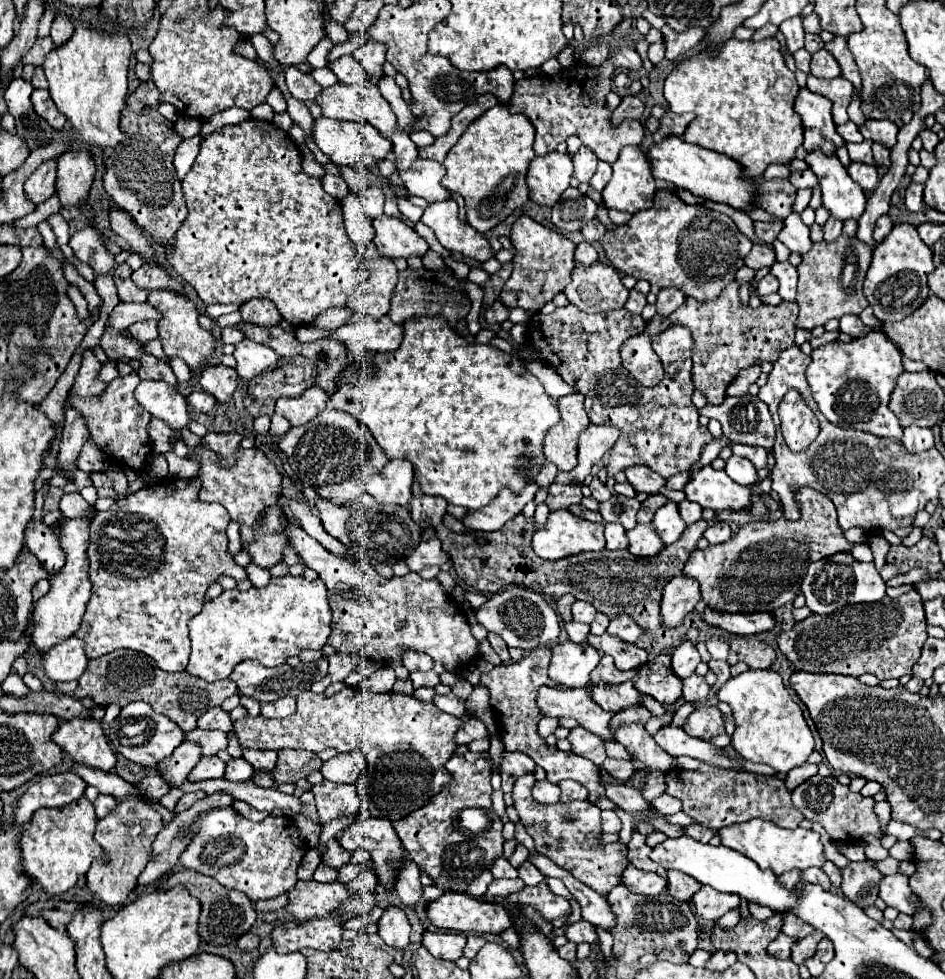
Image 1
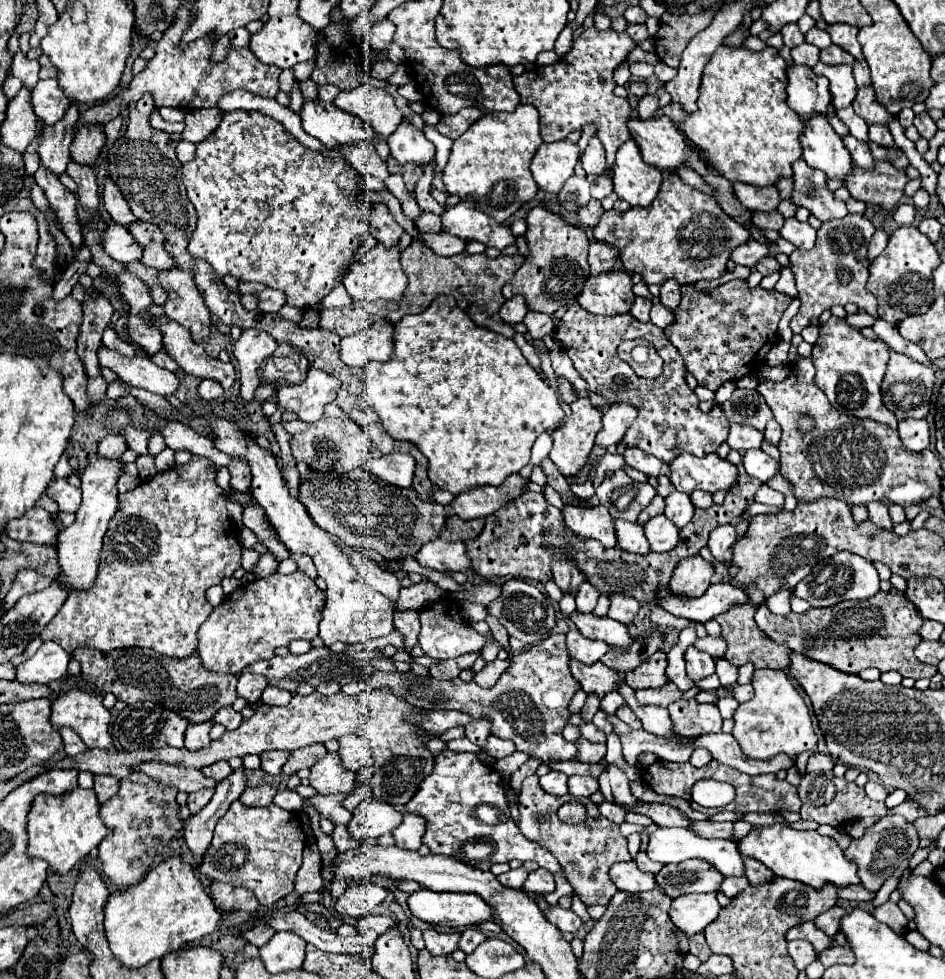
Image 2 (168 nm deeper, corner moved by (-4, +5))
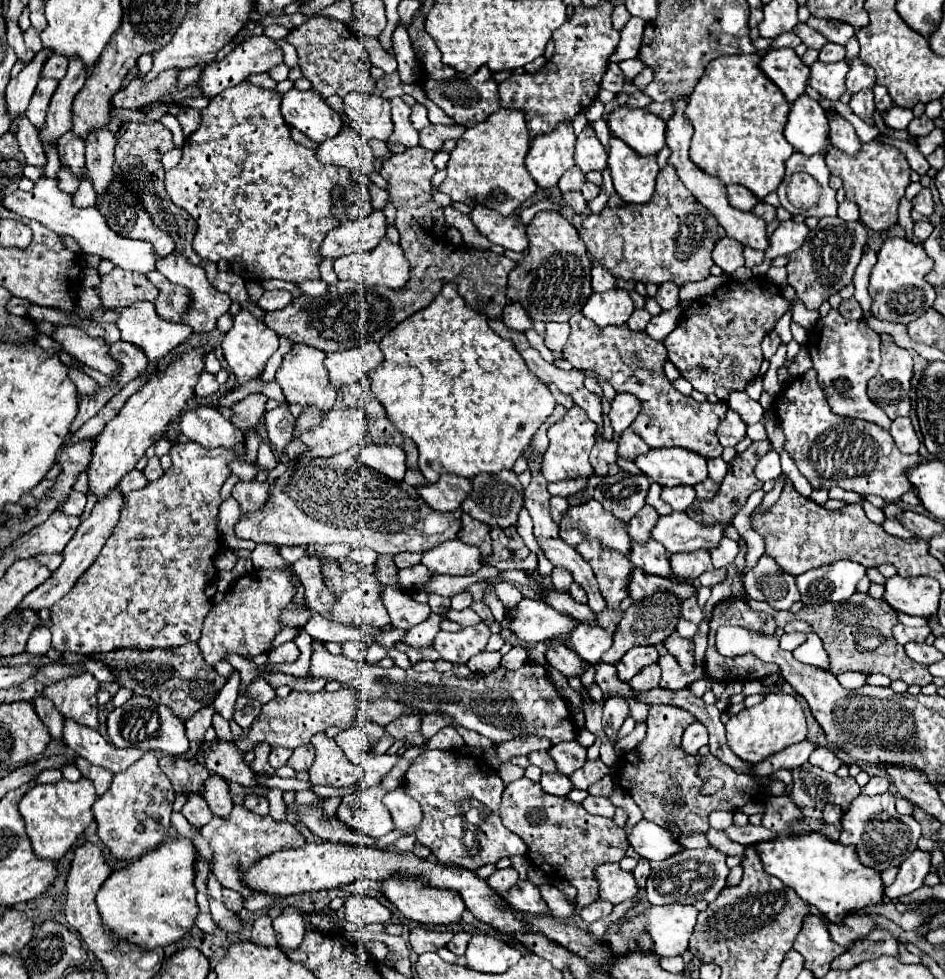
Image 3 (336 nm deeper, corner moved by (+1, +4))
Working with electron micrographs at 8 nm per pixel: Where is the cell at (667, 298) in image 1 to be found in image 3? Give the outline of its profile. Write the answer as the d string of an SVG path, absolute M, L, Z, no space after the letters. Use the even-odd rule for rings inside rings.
M662 283L658 287L658 295L656 295L656 301L662 309L672 309L674 305L680 303L678 299L678 285L674 283Z

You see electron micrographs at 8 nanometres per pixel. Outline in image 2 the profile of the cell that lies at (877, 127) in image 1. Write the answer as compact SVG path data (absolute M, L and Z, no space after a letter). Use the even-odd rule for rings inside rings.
M863 86L857 90L857 96L853 100L853 108L855 112L869 124L889 124L889 120L893 118L887 108L883 108L883 104L879 104L877 100L873 100L873 86Z

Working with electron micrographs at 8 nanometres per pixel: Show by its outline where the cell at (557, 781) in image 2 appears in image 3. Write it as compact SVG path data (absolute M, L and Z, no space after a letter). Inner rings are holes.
M542 773L540 777L540 785L546 793L550 795L568 795L572 791L572 785L570 785L570 779L562 773Z

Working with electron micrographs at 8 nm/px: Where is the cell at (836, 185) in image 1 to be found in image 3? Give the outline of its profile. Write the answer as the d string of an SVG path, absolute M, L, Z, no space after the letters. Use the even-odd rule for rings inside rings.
M808 95L792 103L784 129L786 141L804 155L826 155L830 149L828 117L822 105Z

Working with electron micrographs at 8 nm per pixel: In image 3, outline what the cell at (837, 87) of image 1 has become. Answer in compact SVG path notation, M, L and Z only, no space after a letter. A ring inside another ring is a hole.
M816 61L810 67L808 85L812 89L816 89L822 97L826 97L830 101L838 101L846 91L846 87L844 87L846 73L848 73L848 63L846 61L840 61L840 63Z

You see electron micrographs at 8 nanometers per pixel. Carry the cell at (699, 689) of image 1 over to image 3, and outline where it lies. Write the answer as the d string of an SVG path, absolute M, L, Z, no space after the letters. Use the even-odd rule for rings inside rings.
M672 633L664 641L664 645L666 645L668 653L676 657L676 661L680 663L680 667L686 675L694 671L694 641L692 639L682 639L676 633Z

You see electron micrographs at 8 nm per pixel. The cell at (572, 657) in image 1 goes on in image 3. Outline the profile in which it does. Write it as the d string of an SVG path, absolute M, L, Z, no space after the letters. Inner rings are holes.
M580 623L572 633L570 633L570 647L576 651L578 657L582 657L586 663L600 663L600 655L610 649L612 637L596 623L584 625Z

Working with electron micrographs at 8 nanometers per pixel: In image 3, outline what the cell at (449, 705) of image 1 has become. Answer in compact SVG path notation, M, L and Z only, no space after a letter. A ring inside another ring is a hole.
M318 639L312 641L310 677L324 677L328 681L338 681L342 685L354 687L358 693L386 695L404 705L412 705L422 713L444 713L458 725L478 731L480 735L492 739L494 743L504 743L514 737L546 737L552 745L560 741L576 739L578 729L570 715L568 701L560 695L558 687L550 677L550 665L540 665L528 659L518 671L508 671L498 667L496 671L482 675L472 673L468 679L458 679L452 671L448 673L416 673L414 669L390 667L382 669L378 665L358 663L344 655L332 655L326 645Z

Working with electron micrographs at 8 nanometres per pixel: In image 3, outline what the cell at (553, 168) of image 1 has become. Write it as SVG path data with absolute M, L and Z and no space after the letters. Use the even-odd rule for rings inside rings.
M560 125L548 137L534 137L526 155L526 169L540 187L554 187L574 165L576 135L572 125Z

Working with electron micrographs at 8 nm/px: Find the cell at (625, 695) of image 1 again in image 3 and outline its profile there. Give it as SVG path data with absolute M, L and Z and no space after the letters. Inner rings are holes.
M552 643L552 647L546 651L546 659L556 671L560 671L568 679L582 677L582 673L588 667L592 667L592 665L586 665L586 661L582 661L572 649L568 649L562 643Z

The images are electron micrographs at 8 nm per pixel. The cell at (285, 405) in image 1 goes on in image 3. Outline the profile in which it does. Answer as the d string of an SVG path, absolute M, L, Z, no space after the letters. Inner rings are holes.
M294 343L292 351L284 357L282 367L276 373L276 381L282 387L282 391L286 395L286 401L290 405L292 403L300 403L302 407L316 405L318 409L324 409L324 411L334 407L336 389L332 387L332 383L328 379L328 373L326 373L326 367L324 367L324 357L326 357L324 351L318 351L314 347L302 345L302 343Z

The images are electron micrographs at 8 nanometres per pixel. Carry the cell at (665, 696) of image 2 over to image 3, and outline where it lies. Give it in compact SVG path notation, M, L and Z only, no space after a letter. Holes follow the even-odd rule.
M654 663L654 665L642 669L642 673L638 673L638 677L634 677L634 681L630 681L630 685L636 693L660 689L660 667Z

